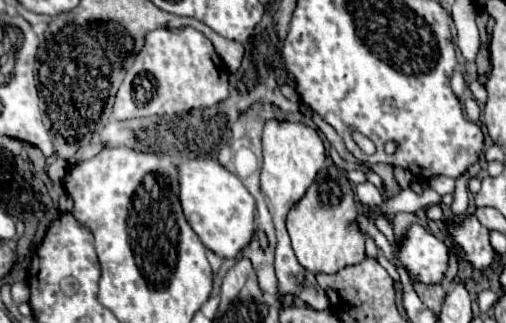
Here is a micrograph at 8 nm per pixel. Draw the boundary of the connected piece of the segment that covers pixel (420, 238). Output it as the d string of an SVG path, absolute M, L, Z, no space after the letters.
M411 225L399 243L399 261L423 283L439 283L447 271L449 251L443 241L433 237L425 227Z

